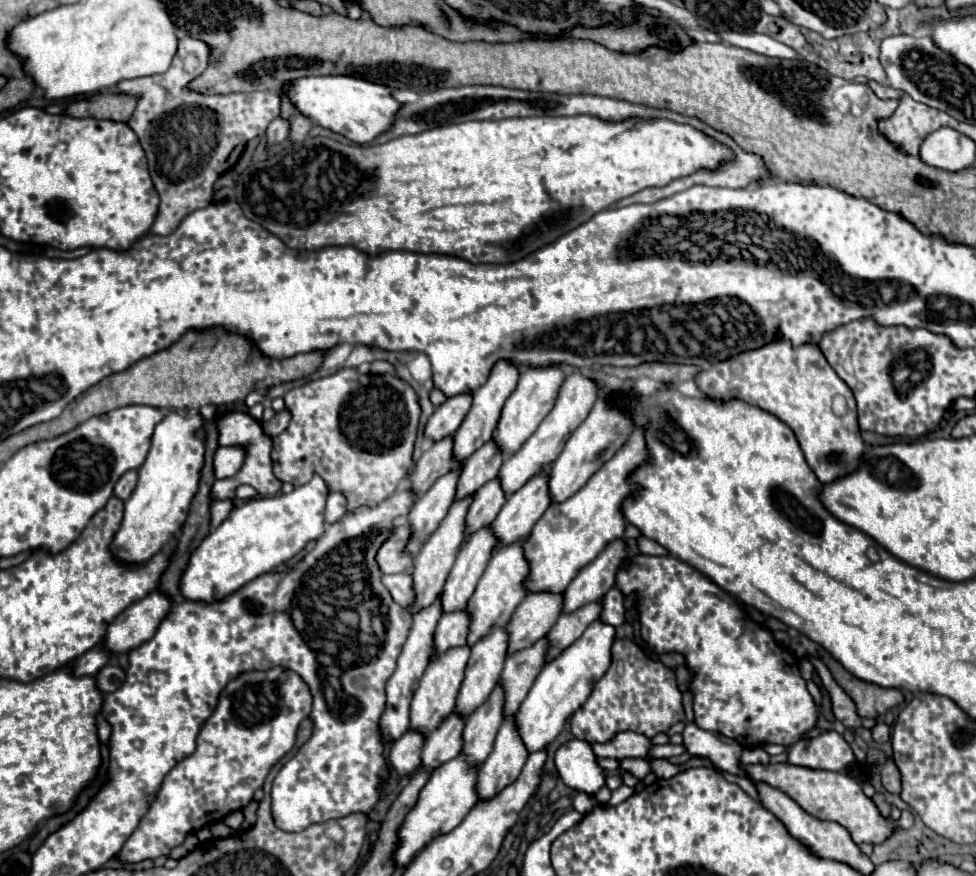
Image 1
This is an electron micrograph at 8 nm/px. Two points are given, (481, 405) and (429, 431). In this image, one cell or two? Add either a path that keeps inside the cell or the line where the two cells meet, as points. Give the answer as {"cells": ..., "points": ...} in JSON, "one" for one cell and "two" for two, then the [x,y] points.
{"cells":"two","points":[[452,437],[464,421],[466,414],[470,411],[473,400],[472,393]]}

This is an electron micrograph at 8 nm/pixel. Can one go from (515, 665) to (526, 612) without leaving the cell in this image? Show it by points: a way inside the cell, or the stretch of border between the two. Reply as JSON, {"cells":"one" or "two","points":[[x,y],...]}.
{"cells":"two","points":[[507,657],[512,656],[517,651],[525,650],[525,647],[533,646],[533,643],[546,637]]}

